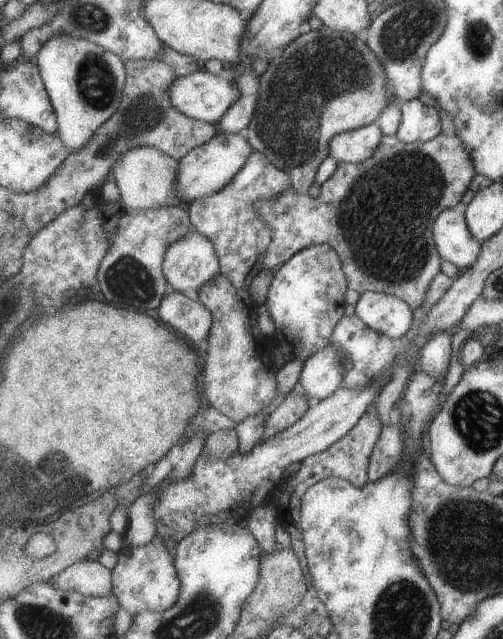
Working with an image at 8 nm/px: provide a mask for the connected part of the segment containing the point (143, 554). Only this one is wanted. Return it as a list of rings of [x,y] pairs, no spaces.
[[[155,538],[146,545],[135,548],[122,548],[119,552],[119,564],[113,569],[113,591],[119,597],[121,607],[133,617],[144,610],[161,612],[178,603],[181,592],[181,579],[175,566],[175,558],[170,557],[168,549]]]

